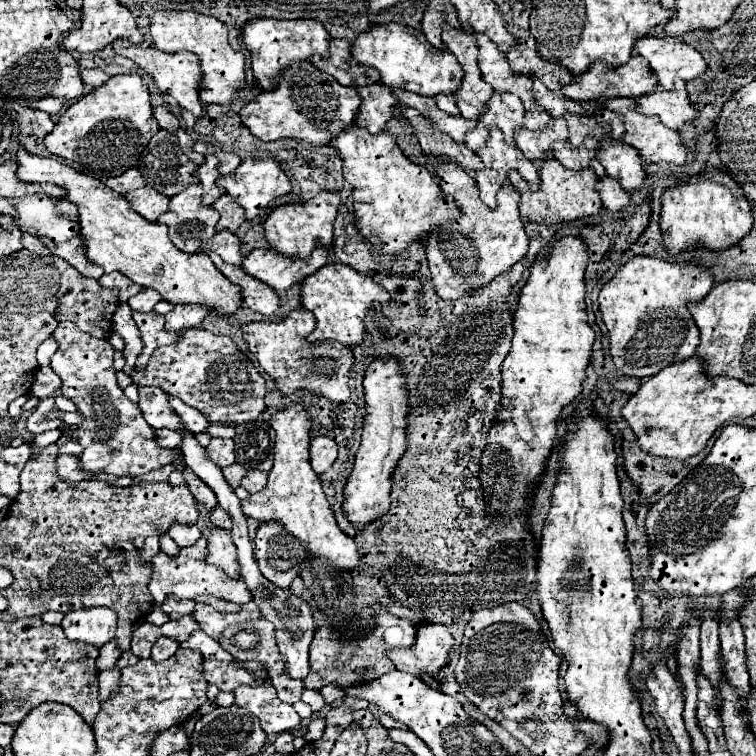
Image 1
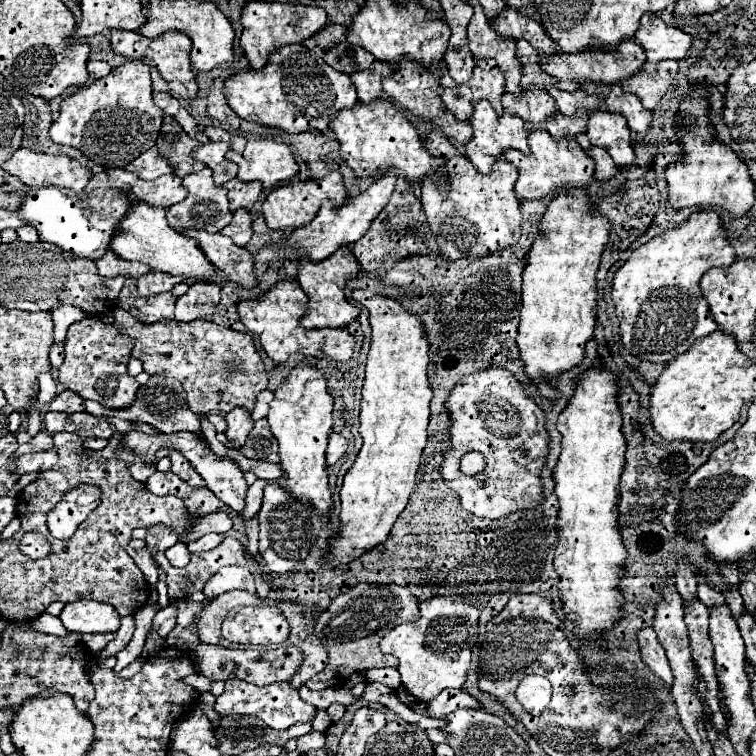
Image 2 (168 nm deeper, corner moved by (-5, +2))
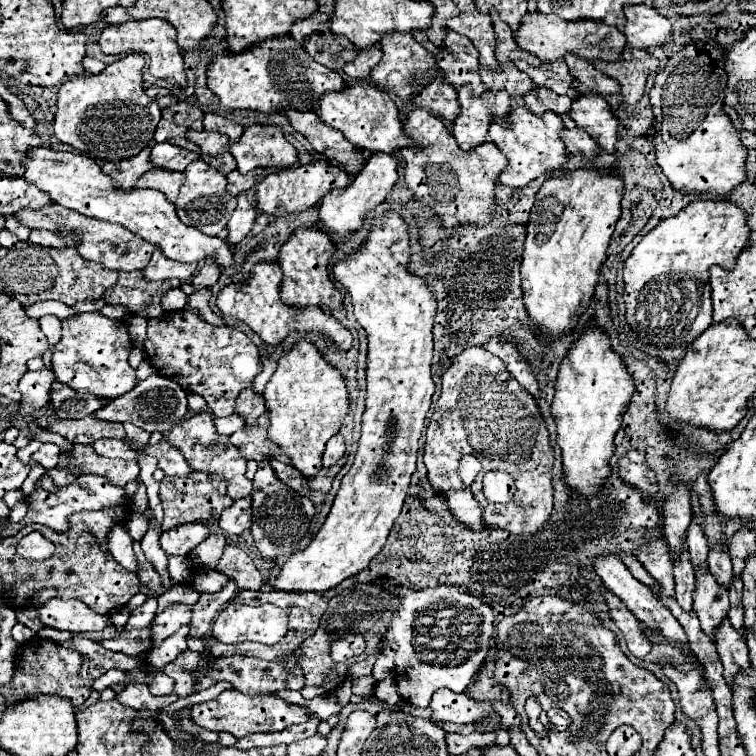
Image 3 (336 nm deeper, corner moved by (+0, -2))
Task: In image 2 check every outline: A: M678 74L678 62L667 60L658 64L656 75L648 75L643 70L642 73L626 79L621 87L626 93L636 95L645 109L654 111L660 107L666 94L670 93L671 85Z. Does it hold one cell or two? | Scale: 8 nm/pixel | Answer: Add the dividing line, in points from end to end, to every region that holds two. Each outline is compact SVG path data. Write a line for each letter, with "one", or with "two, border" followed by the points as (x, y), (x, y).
A: one

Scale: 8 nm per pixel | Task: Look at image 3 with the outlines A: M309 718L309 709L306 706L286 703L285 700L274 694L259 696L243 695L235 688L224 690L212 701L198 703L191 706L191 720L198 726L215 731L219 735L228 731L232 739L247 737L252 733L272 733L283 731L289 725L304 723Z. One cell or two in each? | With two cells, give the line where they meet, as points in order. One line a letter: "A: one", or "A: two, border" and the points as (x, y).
A: one

